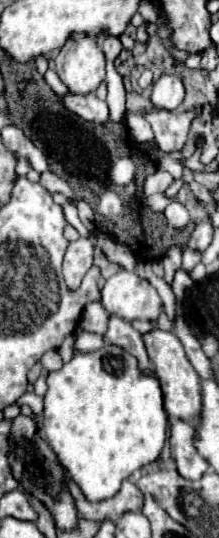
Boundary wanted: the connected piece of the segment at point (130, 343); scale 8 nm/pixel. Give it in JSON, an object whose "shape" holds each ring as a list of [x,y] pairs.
{"shape":[[[109,316],[109,330],[103,336],[107,344],[117,344],[121,348],[125,348],[129,354],[137,356],[139,366],[143,372],[151,372],[151,362],[145,350],[145,342],[143,342],[143,334],[137,332],[131,322],[119,318],[119,316]]]}

